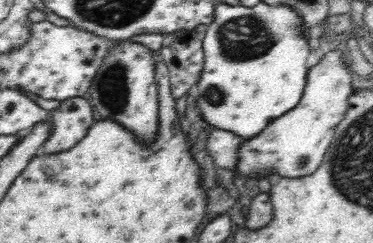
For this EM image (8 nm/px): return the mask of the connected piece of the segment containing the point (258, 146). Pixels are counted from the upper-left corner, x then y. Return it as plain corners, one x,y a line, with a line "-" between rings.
330,50
308,71
299,104
273,119
258,135
242,140
237,153
234,174
258,178
262,173
296,179
310,175
322,163
334,139
335,127
348,109
349,97
357,91
352,87
352,70
344,64
340,50

